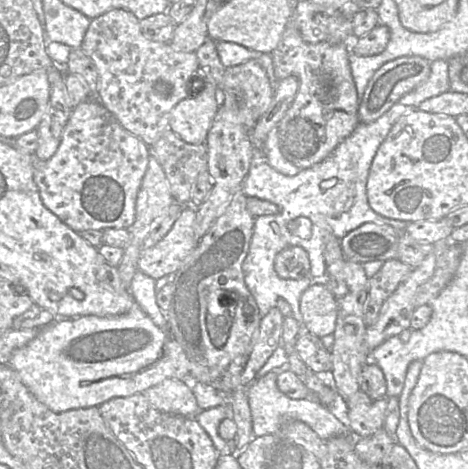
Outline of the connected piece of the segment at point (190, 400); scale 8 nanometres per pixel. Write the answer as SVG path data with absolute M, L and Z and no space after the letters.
M166 379L142 394L154 408L164 413L195 418L201 411L194 393L183 380Z

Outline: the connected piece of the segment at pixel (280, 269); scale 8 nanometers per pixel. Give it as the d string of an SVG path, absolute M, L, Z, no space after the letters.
M300 246L287 247L276 255L274 269L283 279L303 279L310 272L308 253Z

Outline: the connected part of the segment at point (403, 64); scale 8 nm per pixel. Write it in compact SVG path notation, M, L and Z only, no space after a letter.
M418 56L401 57L385 63L370 79L358 106L360 124L369 124L385 114L394 104L420 84L430 74L430 61Z

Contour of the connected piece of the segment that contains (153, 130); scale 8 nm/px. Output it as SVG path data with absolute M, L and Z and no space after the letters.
M112 9L94 19L91 20L90 25L85 33L81 44L81 50L93 61L98 74L98 91L96 98L102 103L102 105L111 112L111 114L117 119L117 121L123 126L124 129L131 134L140 138L148 146L153 145L161 135L169 129L169 120L171 110L183 99L188 98L191 94L194 95L200 91L205 82L200 79L194 79L191 87L198 86L192 93L189 89L189 81L193 74L200 69L199 62L195 52L182 52L174 49L170 43L158 43L147 39L141 32L139 19L129 10L126 9Z

